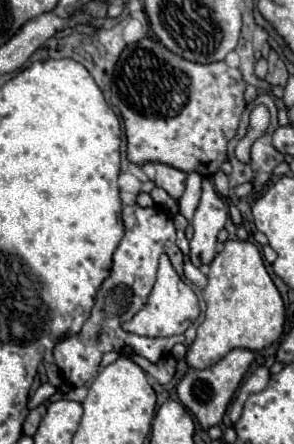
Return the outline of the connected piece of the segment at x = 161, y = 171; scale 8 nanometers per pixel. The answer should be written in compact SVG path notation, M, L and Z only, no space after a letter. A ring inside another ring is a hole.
M155 163L155 169L157 169L157 177L155 177L155 185L165 189L173 199L181 199L183 191L185 191L185 179L187 179L187 173L175 169L175 167L169 167L169 165L163 165L163 163Z

